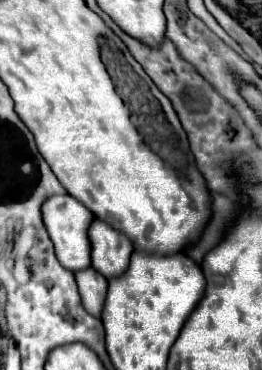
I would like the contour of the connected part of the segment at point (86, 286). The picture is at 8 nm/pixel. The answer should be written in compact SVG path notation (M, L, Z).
M82 269L76 271L76 283L80 289L80 297L82 297L82 305L84 309L94 315L100 317L102 305L104 305L104 297L106 297L106 289L108 289L108 281L104 275L100 275L96 269Z

